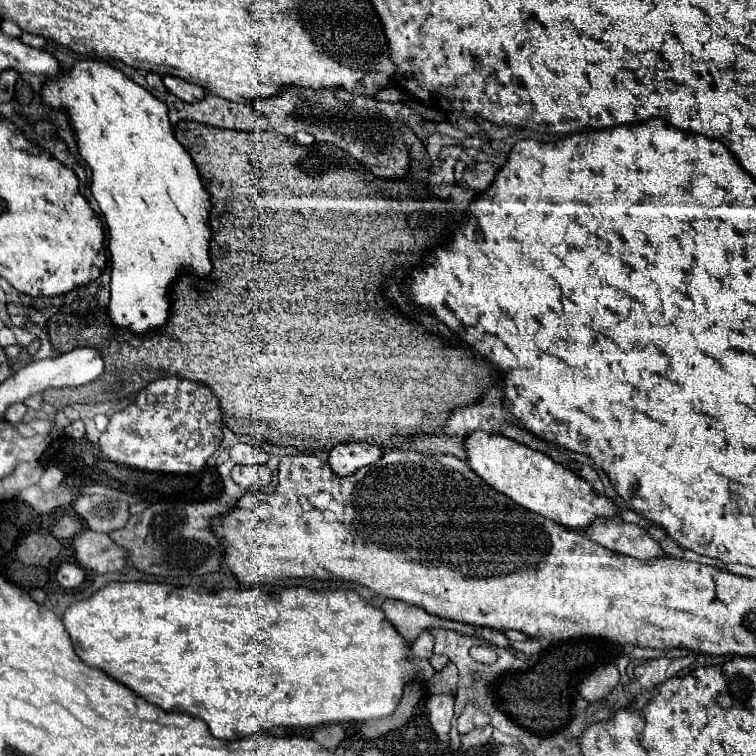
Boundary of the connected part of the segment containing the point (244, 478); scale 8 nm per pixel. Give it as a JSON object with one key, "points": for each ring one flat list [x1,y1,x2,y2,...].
{"points":[[235,465,231,479,243,489,265,489,271,483,271,471,267,465]]}

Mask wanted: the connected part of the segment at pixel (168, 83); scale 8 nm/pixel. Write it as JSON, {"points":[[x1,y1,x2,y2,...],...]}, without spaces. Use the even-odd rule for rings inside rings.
{"points":[[165,75,165,77,163,77,163,83,165,83,165,87,167,87,175,97,179,97,179,99,185,101,185,103,195,103,195,101,201,101,201,99,205,97,203,87,193,85,193,83,189,83,189,81,183,81,183,79,179,79,179,77]]}

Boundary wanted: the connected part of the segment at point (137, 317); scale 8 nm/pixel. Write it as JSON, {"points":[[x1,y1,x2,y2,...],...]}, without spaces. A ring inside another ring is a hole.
{"points":[[77,61,69,73,49,79,41,95,43,103,69,109,81,157,93,171,91,191,109,227,111,299,107,315,113,327,129,329,133,335,161,329,169,319,171,285,179,275,193,273,207,277,211,273,211,227,207,225,211,195,201,181,197,165,175,139,165,103,105,61]]}

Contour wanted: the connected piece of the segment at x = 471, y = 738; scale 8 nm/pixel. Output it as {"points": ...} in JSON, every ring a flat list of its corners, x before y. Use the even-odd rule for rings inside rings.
{"points":[[485,725,485,727,481,727,481,729,475,729,475,731,467,733,467,737,461,737,461,743,463,743,463,747,487,745,489,739,491,739,491,733,493,733,493,727,491,727,491,725]]}

